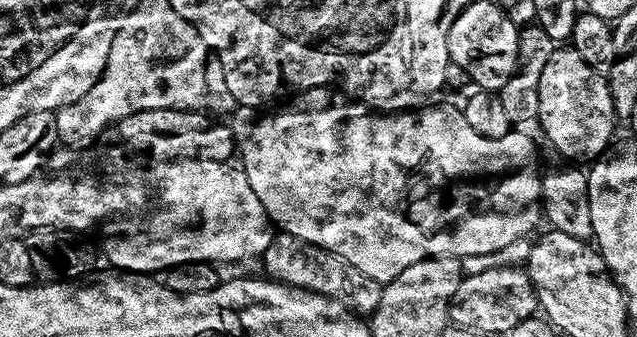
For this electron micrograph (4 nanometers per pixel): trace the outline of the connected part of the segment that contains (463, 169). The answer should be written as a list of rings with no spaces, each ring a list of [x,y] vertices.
[[[324,87],[321,89],[307,89],[304,93],[292,96],[284,109],[279,109],[276,113],[267,113],[264,117],[259,117],[254,121],[252,110],[246,107],[239,107],[234,110],[233,128],[235,130],[235,143],[237,146],[237,157],[241,162],[243,173],[249,179],[249,187],[253,187],[257,199],[261,199],[261,203],[265,207],[268,217],[282,232],[289,235],[297,235],[297,239],[305,239],[309,243],[317,243],[317,247],[325,247],[329,251],[333,251],[337,255],[341,255],[341,259],[349,259],[349,263],[353,263],[353,267],[357,267],[361,271],[365,271],[365,275],[369,275],[369,279],[377,279],[381,282],[392,281],[397,279],[397,275],[401,275],[401,271],[405,271],[405,267],[413,267],[413,263],[421,263],[421,259],[426,257],[457,257],[463,258],[465,256],[488,256],[491,252],[501,250],[501,247],[506,247],[513,239],[521,239],[533,234],[535,224],[541,221],[541,202],[543,199],[543,173],[539,169],[539,149],[535,146],[535,141],[529,134],[523,133],[527,131],[512,131],[501,135],[501,139],[489,139],[485,135],[481,135],[477,131],[473,131],[473,127],[469,127],[469,123],[465,119],[463,111],[444,103],[427,103],[422,108],[416,107],[410,111],[363,111],[367,113],[359,113],[360,106],[352,103],[342,92],[336,91],[331,87]]]

